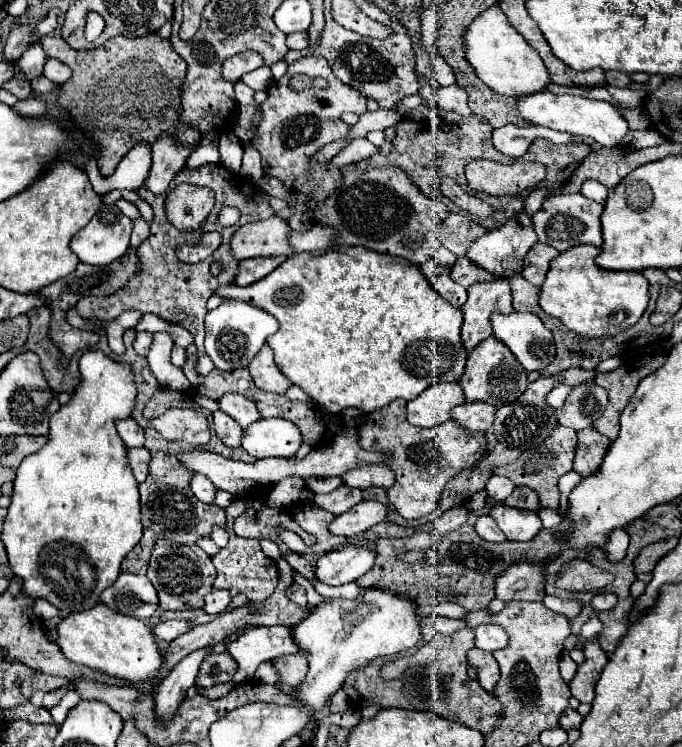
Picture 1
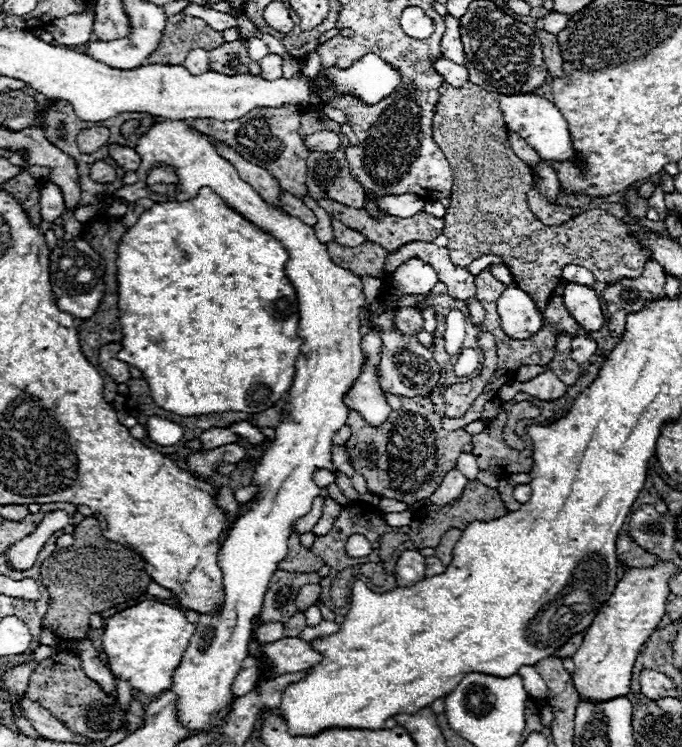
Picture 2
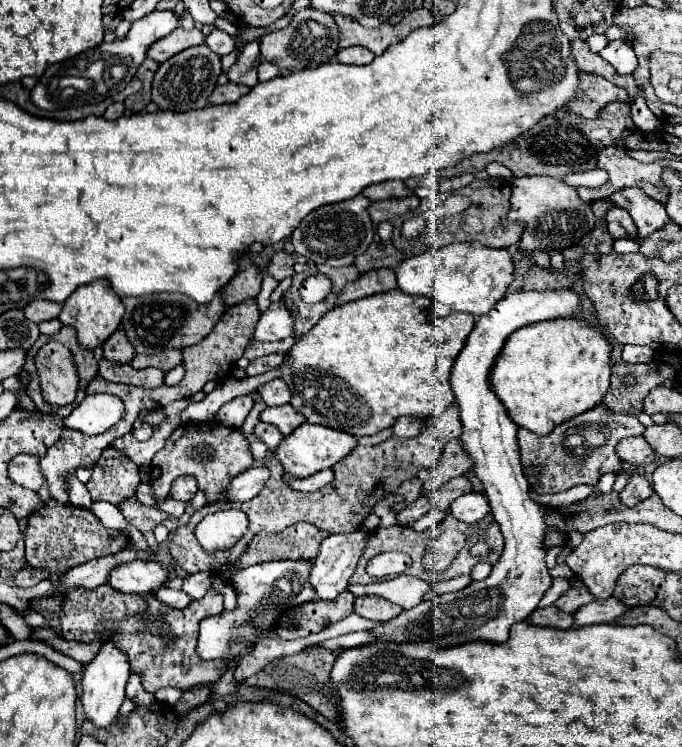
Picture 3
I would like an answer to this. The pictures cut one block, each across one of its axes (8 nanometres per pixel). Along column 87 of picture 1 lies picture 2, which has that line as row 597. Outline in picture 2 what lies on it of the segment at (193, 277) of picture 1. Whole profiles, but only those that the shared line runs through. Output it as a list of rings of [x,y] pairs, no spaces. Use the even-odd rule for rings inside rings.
[[[306,584],[306,588],[302,588],[302,592],[298,592],[298,610],[306,610],[310,606],[314,606],[320,598],[320,584]]]

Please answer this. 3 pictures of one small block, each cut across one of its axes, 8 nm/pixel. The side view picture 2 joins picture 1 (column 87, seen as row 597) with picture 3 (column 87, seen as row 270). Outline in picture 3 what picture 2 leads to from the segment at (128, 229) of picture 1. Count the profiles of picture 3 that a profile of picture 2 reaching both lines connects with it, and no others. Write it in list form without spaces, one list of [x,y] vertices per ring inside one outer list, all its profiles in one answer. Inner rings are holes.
[[[98,280],[98,282],[92,282],[90,286],[82,286],[74,290],[74,296],[70,294],[70,298],[62,304],[62,312],[58,320],[62,320],[66,326],[72,326],[76,330],[78,344],[84,350],[94,350],[96,346],[102,346],[110,338],[112,332],[118,330],[122,314],[124,314],[124,306],[120,298],[112,294],[112,290],[108,288],[104,280]]]

